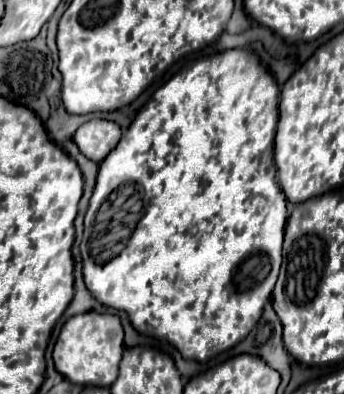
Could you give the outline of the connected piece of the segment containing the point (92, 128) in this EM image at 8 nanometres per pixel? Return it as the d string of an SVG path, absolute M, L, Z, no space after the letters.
M93 118L77 128L73 142L89 160L101 162L117 146L119 138L121 138L121 126L117 122Z

